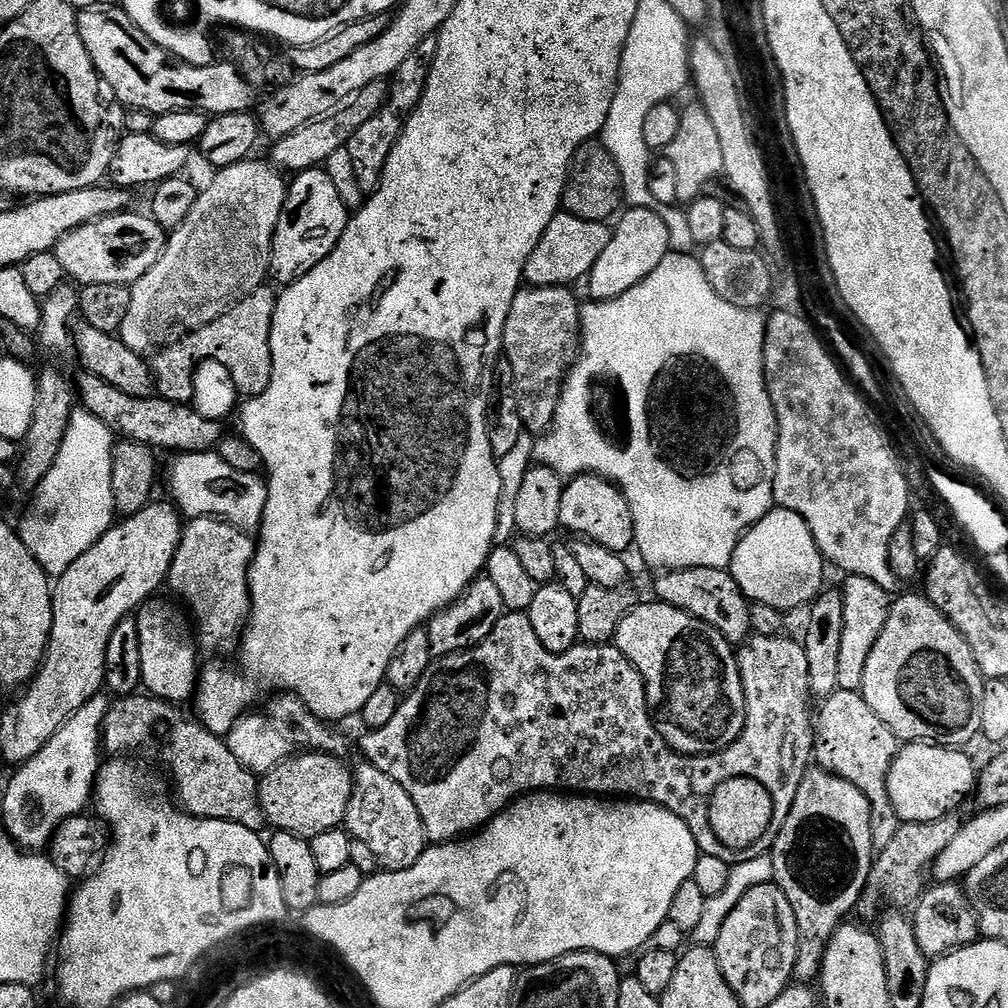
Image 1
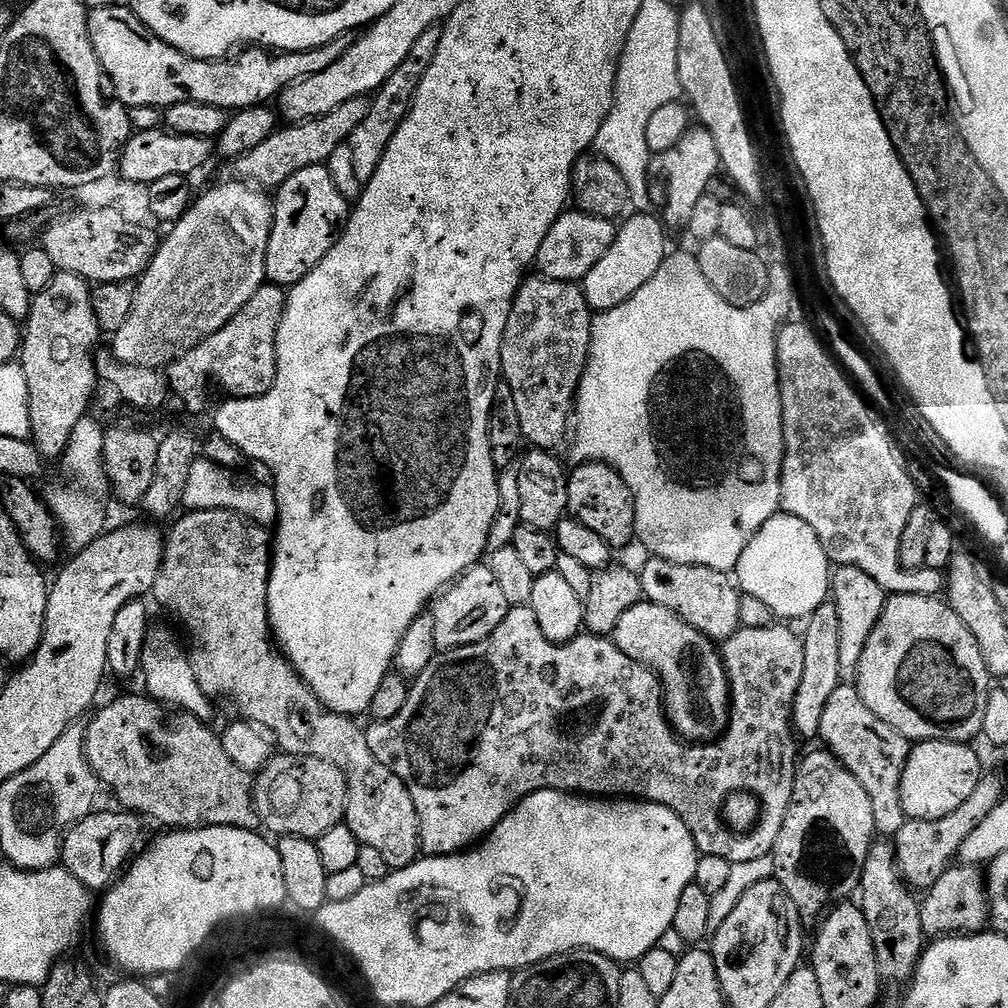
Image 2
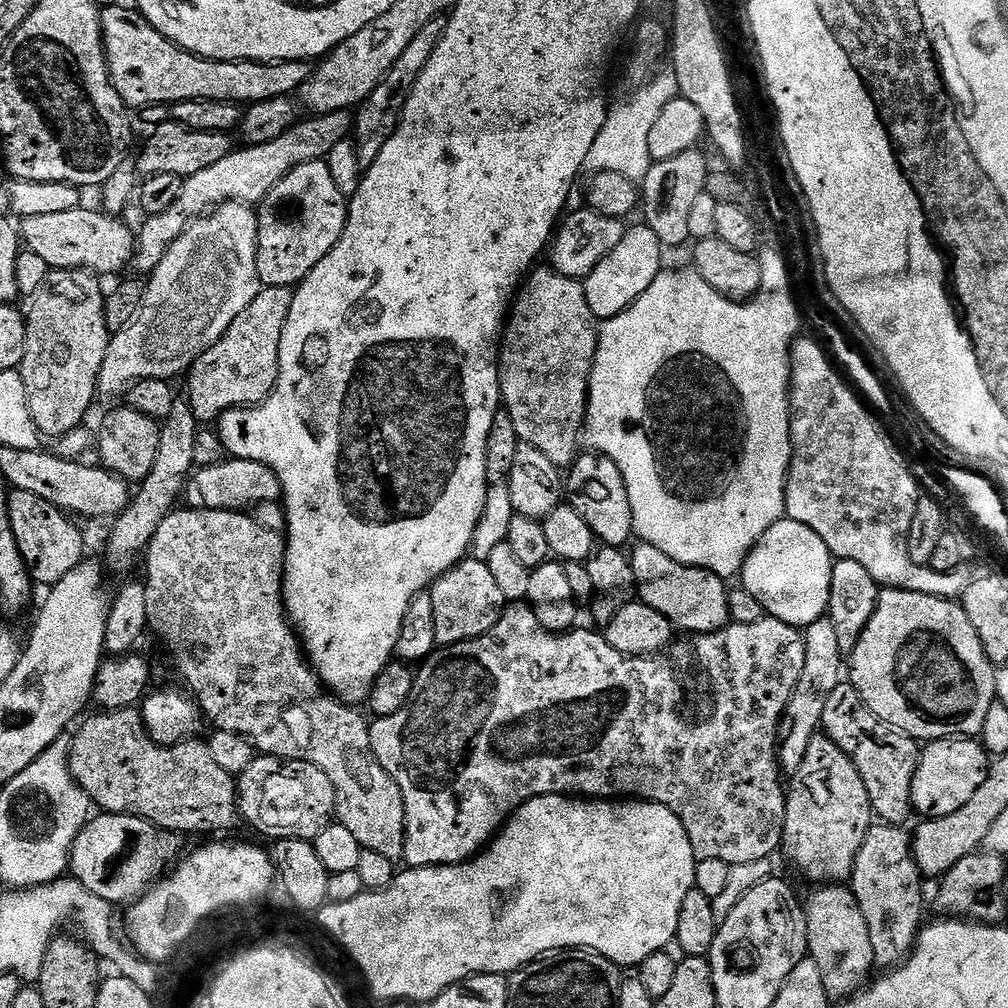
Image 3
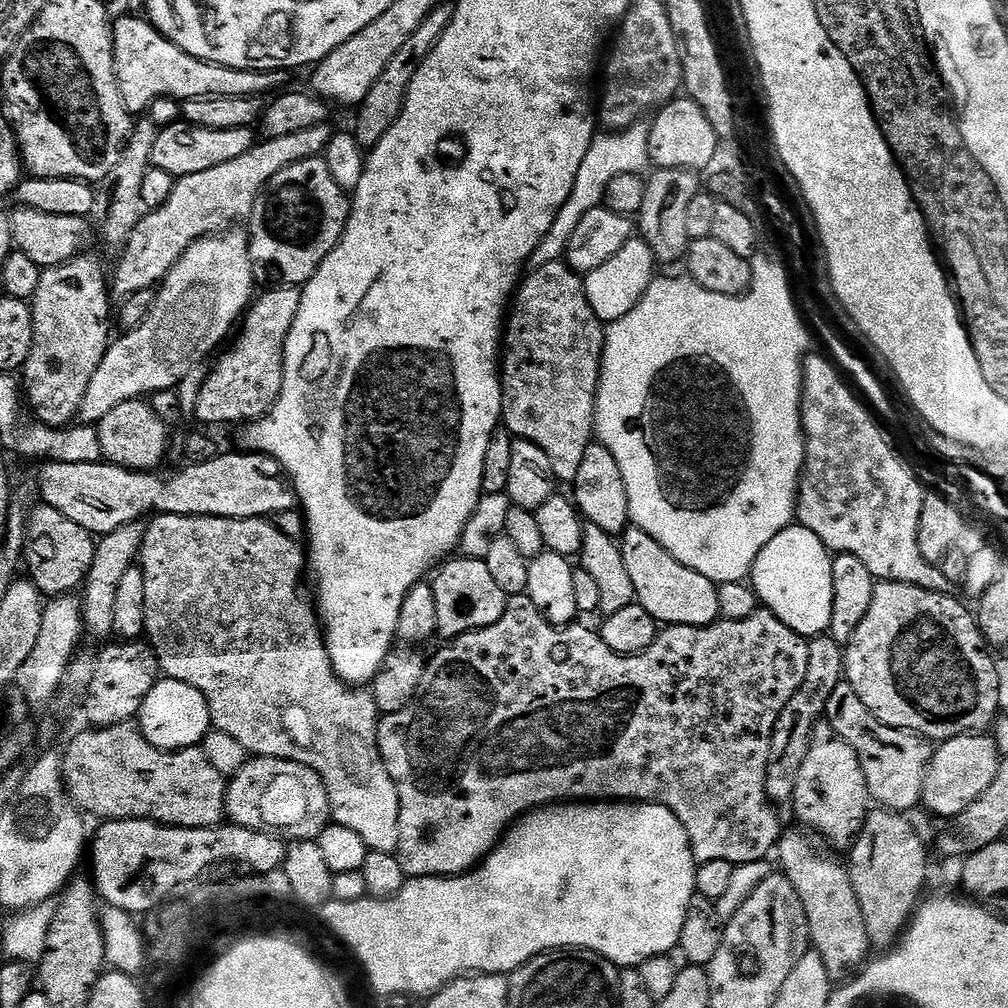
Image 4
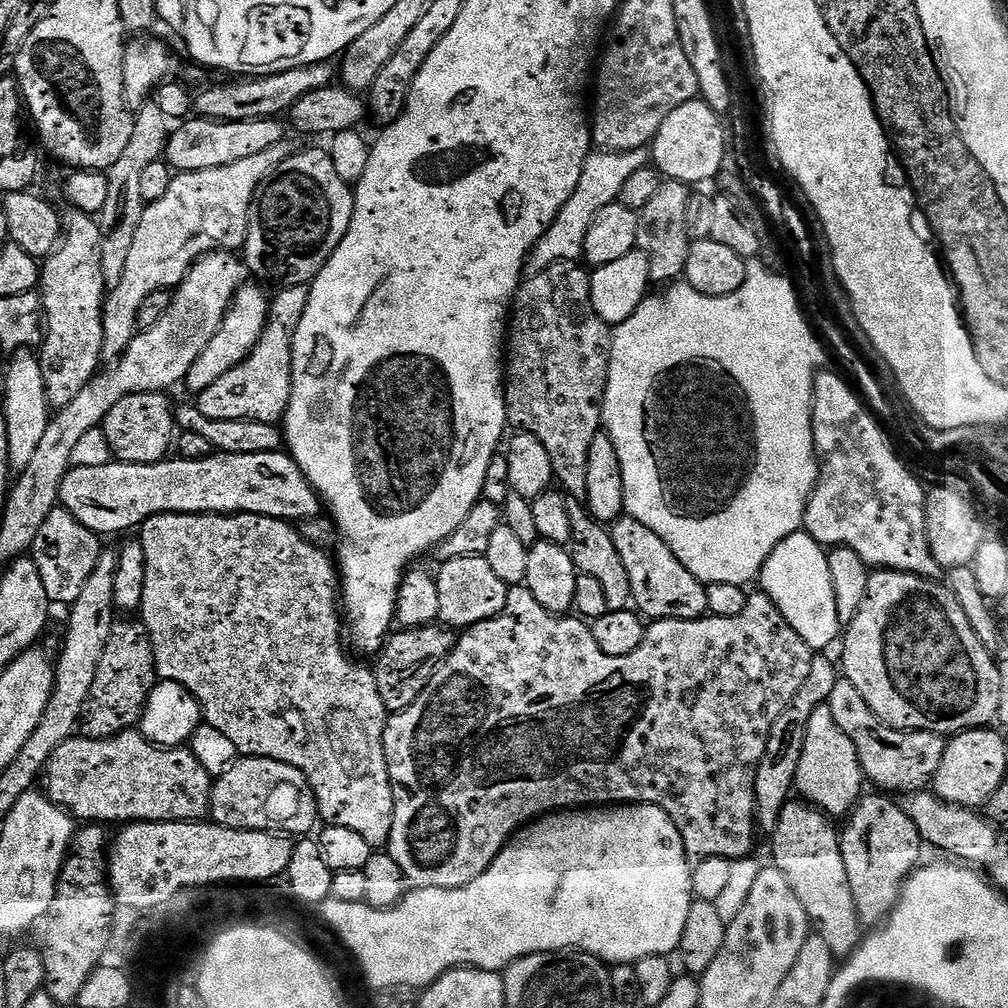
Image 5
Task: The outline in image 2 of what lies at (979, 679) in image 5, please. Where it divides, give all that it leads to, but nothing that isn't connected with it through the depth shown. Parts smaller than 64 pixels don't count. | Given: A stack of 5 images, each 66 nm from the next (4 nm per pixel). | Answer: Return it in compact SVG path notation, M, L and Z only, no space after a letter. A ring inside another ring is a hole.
M892 594L884 601L882 618L878 618L878 626L874 626L874 634L870 634L870 642L866 642L866 650L862 653L862 662L858 662L858 670L854 686L886 722L898 734L905 736L910 742L922 740L958 740L975 741L975 736L982 733L982 722L986 715L986 698L994 687L986 662L982 658L982 650L978 650L978 642L970 630L966 630L966 622L949 606L947 599L939 595L919 596L918 594Z

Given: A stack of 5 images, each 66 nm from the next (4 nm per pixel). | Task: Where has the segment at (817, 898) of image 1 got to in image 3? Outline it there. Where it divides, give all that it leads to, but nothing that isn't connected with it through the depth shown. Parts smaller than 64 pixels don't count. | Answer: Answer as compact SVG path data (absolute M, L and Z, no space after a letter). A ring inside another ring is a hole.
M817 738L790 779L782 852L806 879L817 880L817 885L840 886L851 881L856 855L874 823L870 794L866 794L862 774L858 774L854 762L841 748Z

